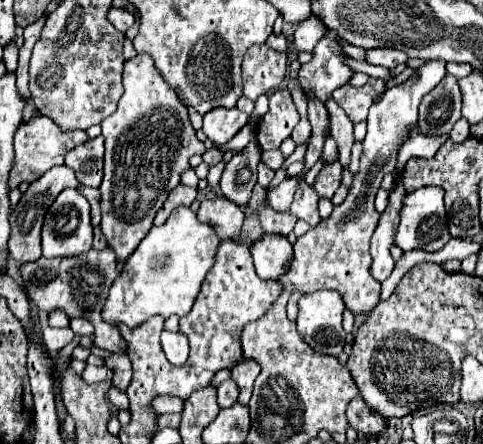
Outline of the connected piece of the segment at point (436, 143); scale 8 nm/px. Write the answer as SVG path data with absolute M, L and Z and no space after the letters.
M419 129L413 131L413 137L409 137L405 143L403 143L403 149L399 151L399 157L397 157L397 171L395 175L399 173L399 169L405 167L405 163L411 159L411 157L433 157L437 153L437 149L447 141L447 137L421 137Z

